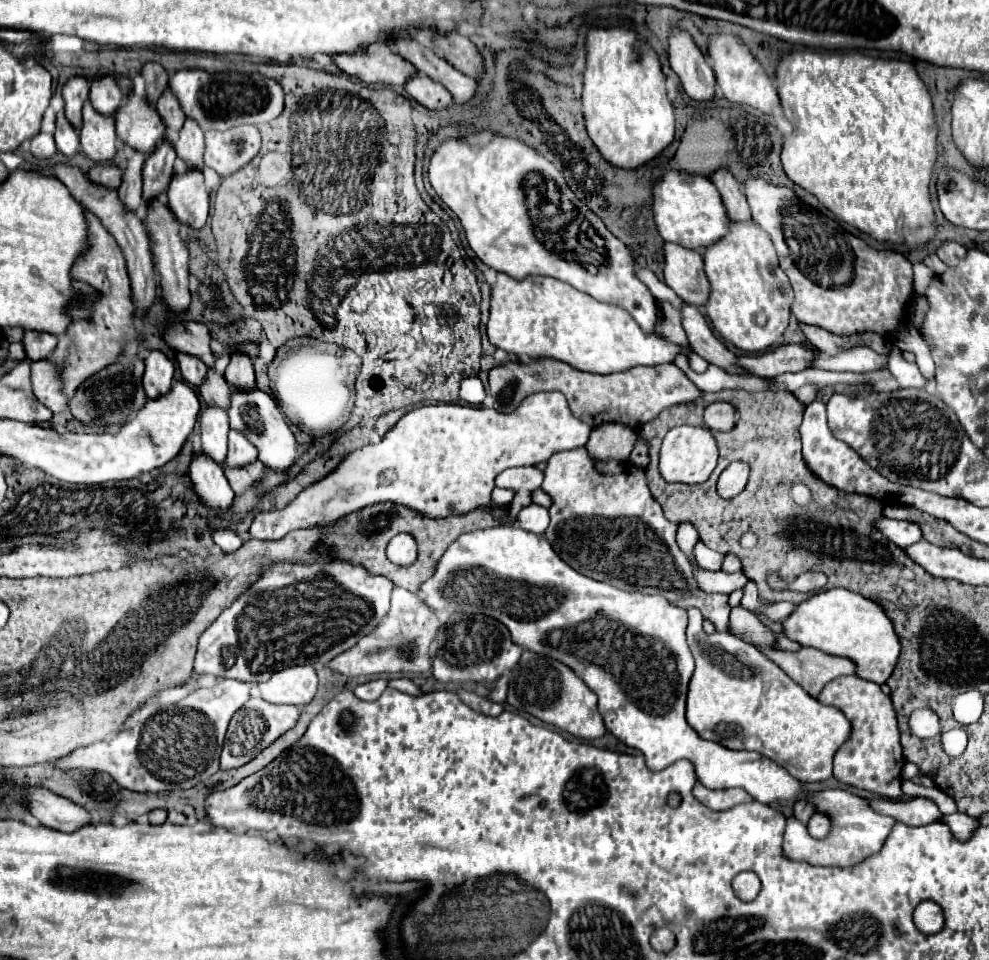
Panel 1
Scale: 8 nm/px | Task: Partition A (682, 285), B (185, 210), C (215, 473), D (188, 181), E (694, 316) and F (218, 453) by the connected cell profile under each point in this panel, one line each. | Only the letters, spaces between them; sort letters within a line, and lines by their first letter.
A
B D
C
E
F

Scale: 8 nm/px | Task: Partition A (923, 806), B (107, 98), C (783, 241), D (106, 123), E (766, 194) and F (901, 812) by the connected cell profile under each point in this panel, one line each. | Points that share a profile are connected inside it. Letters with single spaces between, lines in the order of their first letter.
A F
B
C E
D

